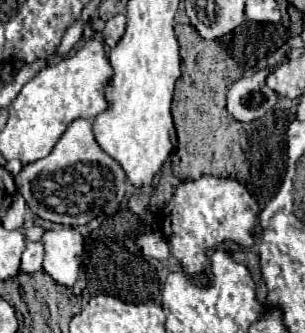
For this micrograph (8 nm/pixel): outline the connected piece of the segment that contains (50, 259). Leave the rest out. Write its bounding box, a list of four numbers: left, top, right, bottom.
[41,228,83,286]

